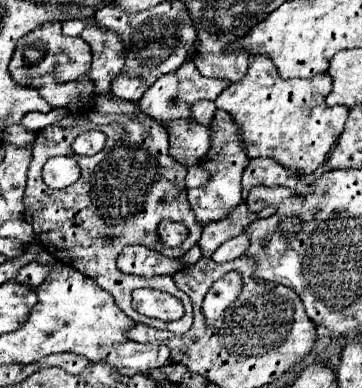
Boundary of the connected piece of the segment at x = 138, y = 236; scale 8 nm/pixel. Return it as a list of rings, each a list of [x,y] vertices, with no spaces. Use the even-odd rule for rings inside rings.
[[[96,110],[68,114],[64,116],[64,120],[60,120],[60,124],[52,124],[36,134],[36,140],[32,144],[32,164],[28,168],[28,186],[24,194],[24,220],[32,224],[34,236],[40,236],[42,246],[48,248],[58,262],[70,264],[84,276],[92,278],[100,288],[108,290],[114,296],[116,306],[120,306],[120,310],[126,312],[134,322],[158,330],[186,334],[188,328],[192,326],[192,304],[190,298],[176,288],[172,276],[140,277],[124,274],[116,268],[116,258],[124,246],[144,244],[168,258],[182,258],[184,252],[198,242],[202,226],[196,224],[196,216],[192,214],[186,202],[184,176],[186,176],[184,164],[172,160],[172,156],[168,154],[168,132],[154,118],[146,114],[136,114],[136,116],[100,114]],[[88,128],[102,130],[108,136],[104,150],[100,150],[96,156],[90,158],[74,156],[70,148],[70,140]],[[52,156],[76,158],[82,172],[78,182],[74,182],[66,190],[46,188],[40,172],[44,162]],[[164,218],[186,224],[188,236],[184,244],[180,244],[180,248],[168,248],[160,244],[158,224]],[[136,288],[154,288],[176,296],[184,304],[186,310],[184,316],[176,322],[166,322],[138,314],[130,306],[130,298],[132,298],[130,294]]]

